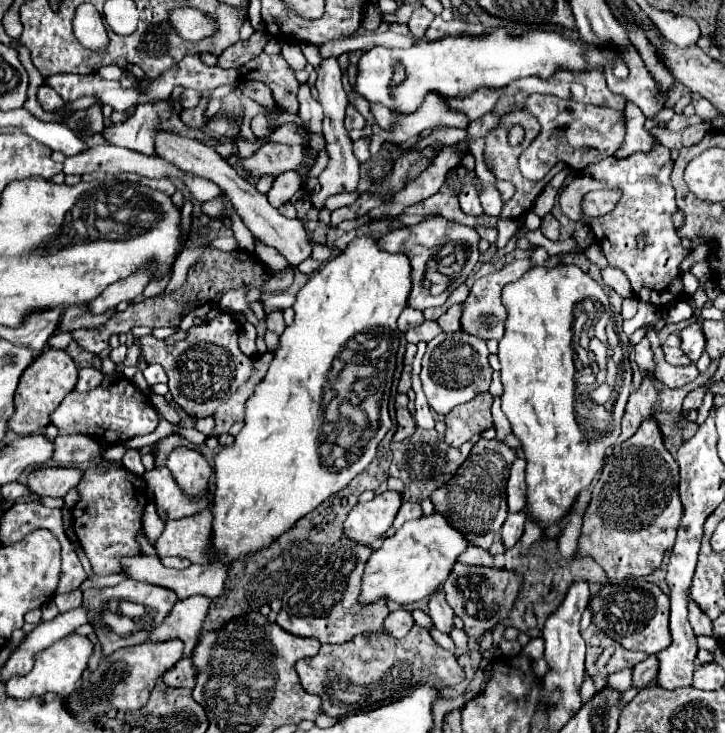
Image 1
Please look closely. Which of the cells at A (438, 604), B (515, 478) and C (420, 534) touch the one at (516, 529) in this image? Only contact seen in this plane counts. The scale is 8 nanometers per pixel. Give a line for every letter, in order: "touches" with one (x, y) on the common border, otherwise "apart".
A: apart
B: touches (516, 512)
C: apart

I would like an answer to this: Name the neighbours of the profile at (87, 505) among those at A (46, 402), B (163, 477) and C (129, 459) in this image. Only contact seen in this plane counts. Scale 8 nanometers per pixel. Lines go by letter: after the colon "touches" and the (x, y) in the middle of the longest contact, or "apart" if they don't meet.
A: apart
B: touches (146, 485)
C: touches (131, 472)

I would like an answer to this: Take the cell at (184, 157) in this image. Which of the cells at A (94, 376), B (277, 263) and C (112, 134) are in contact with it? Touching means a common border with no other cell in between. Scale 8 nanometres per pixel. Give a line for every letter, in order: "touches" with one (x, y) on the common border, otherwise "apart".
A: apart
B: touches (274, 248)
C: touches (153, 139)

